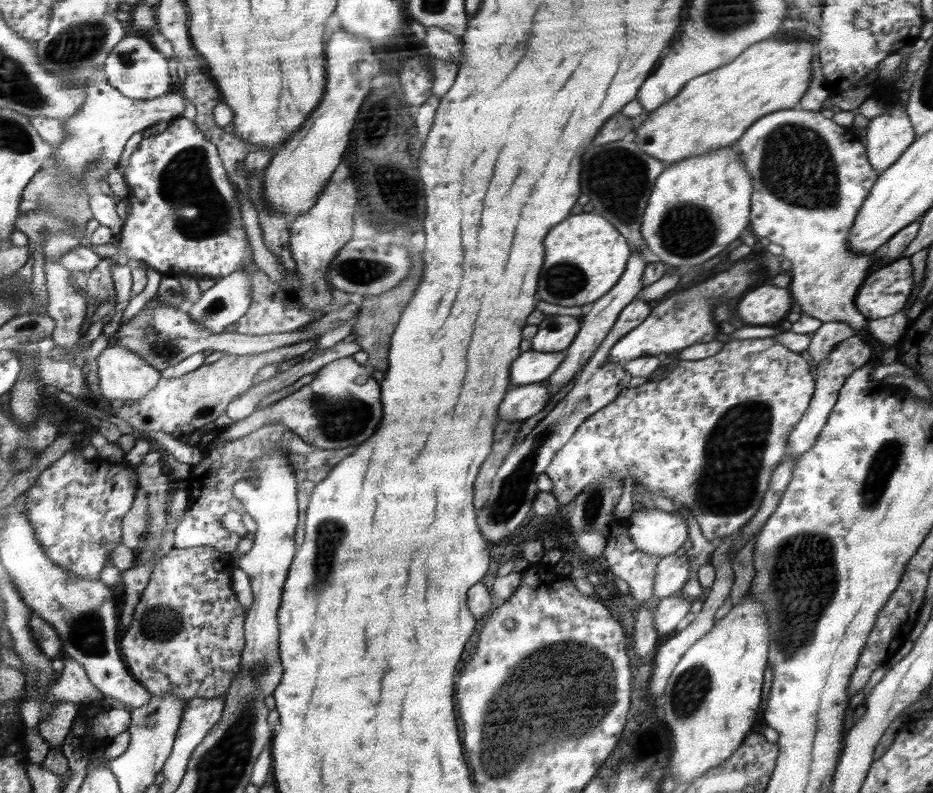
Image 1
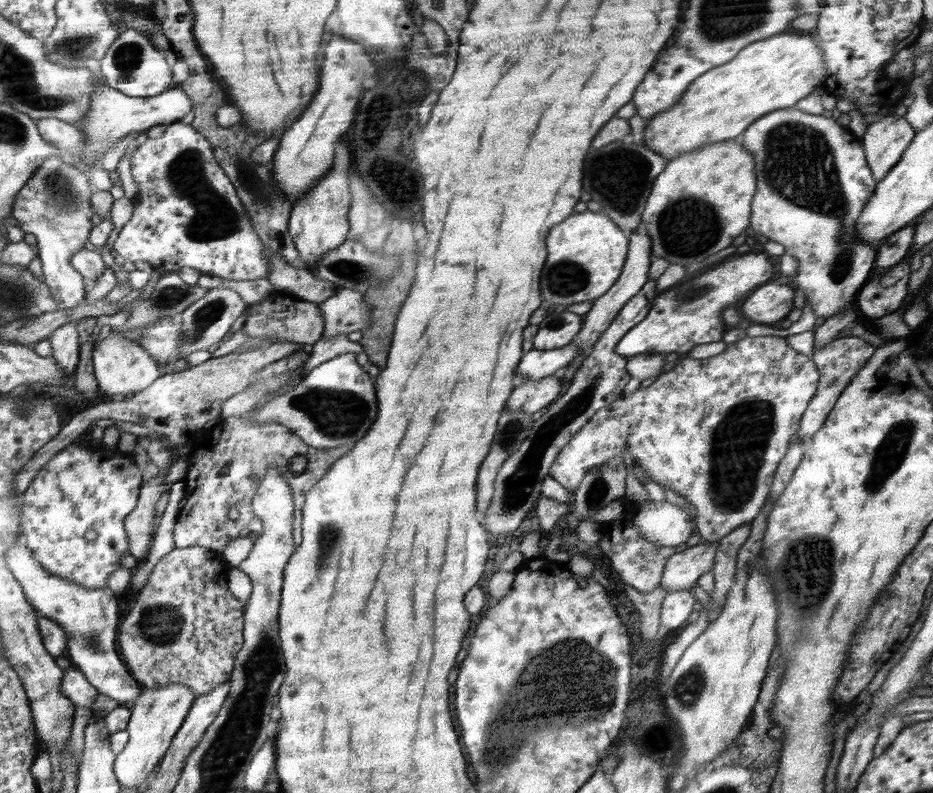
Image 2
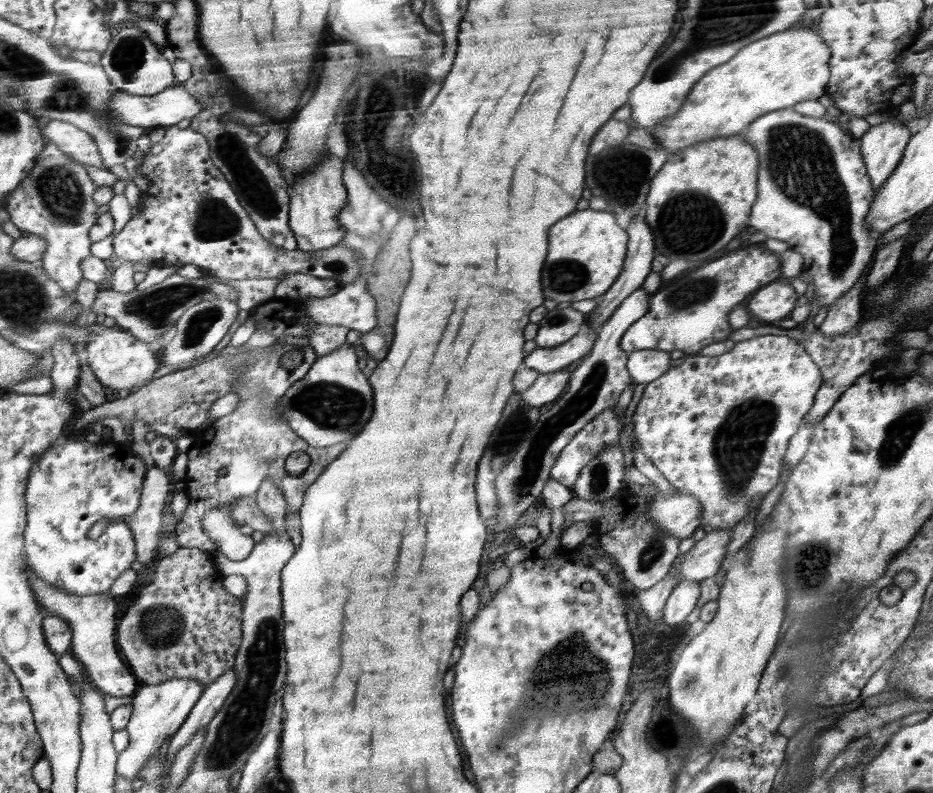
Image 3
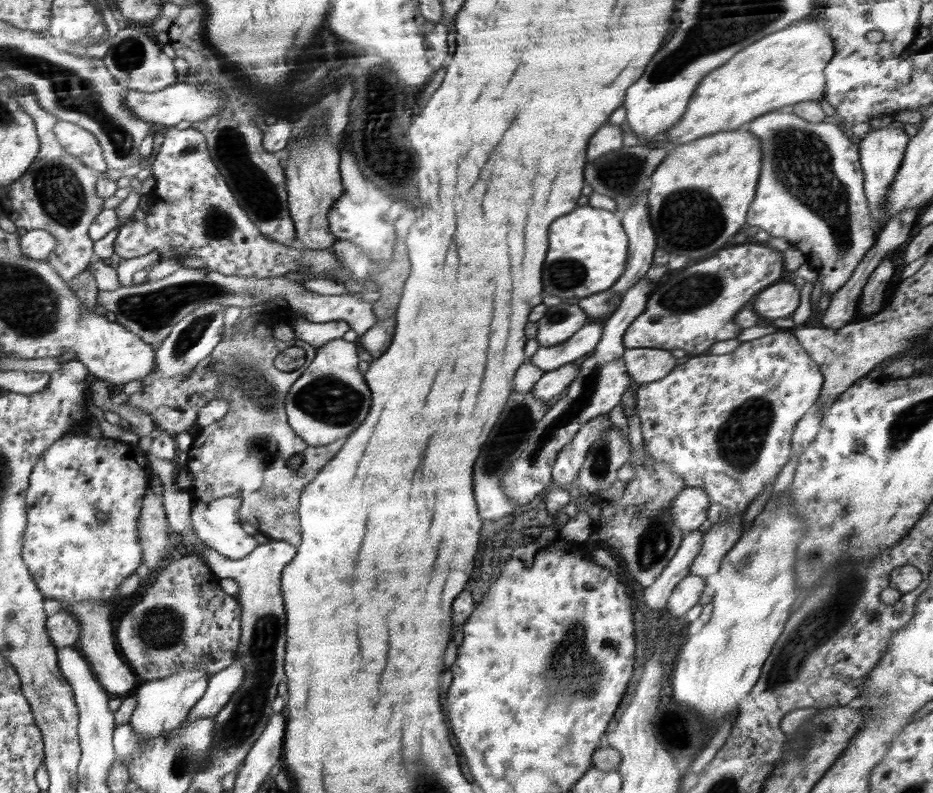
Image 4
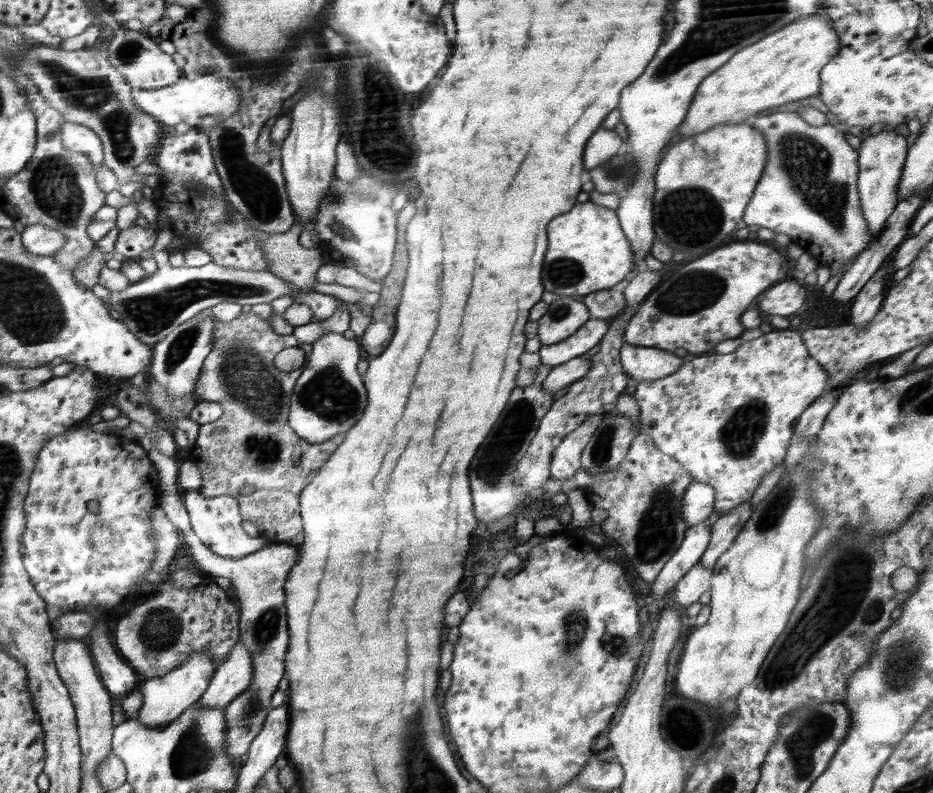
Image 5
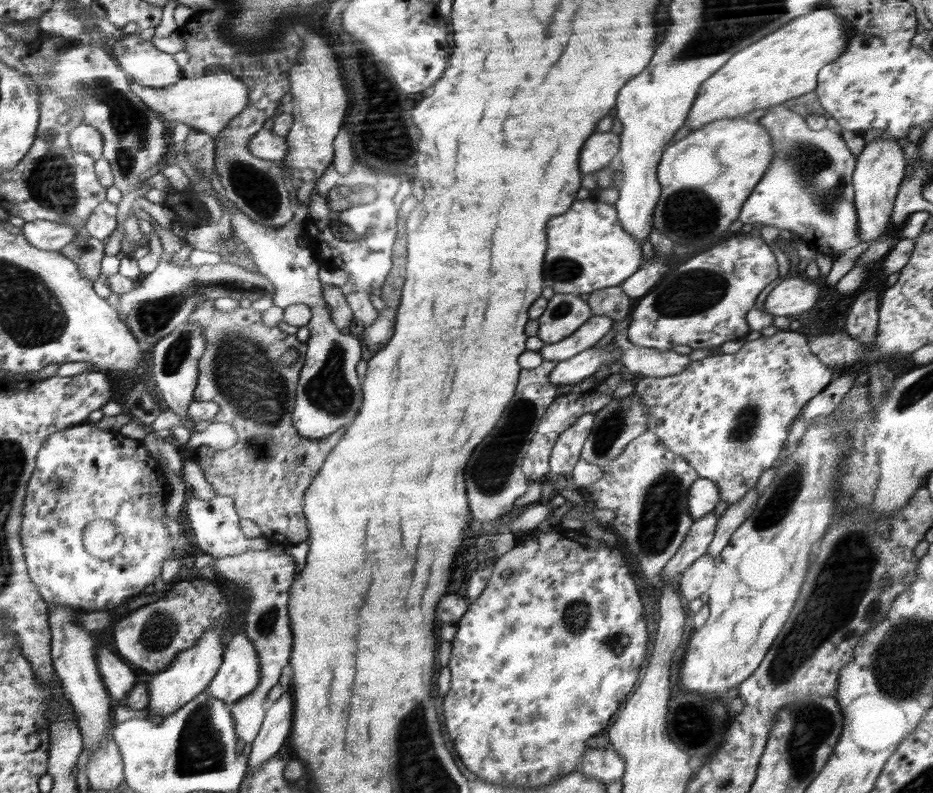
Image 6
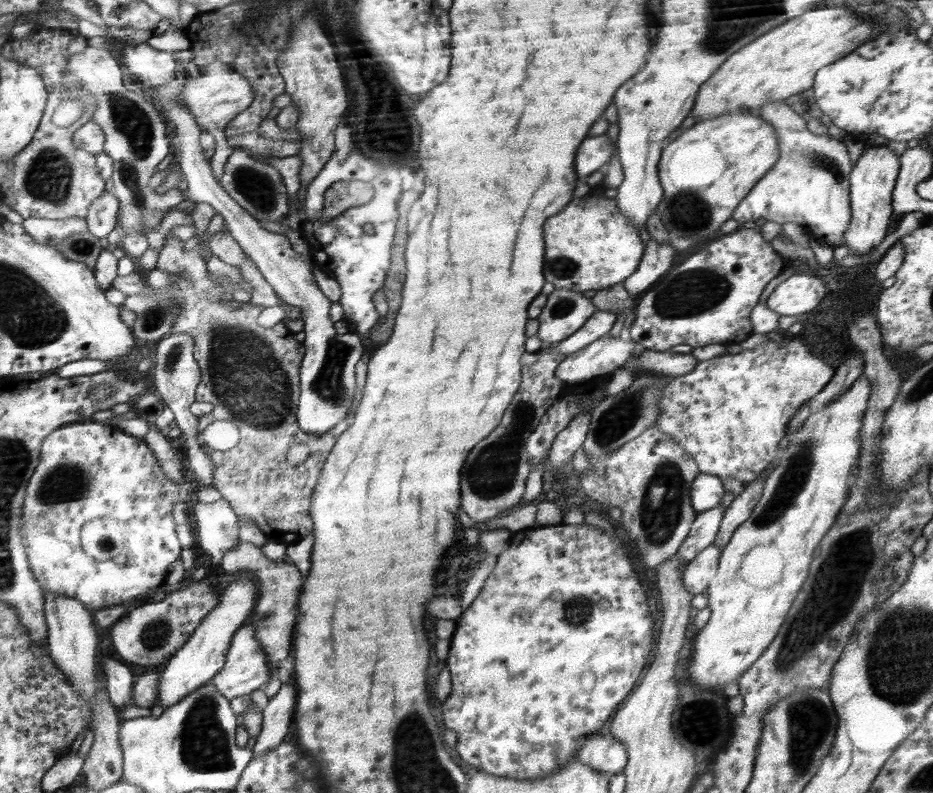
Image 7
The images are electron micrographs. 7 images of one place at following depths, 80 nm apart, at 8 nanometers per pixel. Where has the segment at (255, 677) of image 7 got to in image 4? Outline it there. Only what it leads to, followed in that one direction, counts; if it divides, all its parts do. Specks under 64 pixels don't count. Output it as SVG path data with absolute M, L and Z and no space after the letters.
M237 654L232 665L210 678L206 692L191 710L190 716L186 718L187 722L194 722L199 718L215 717L230 701L230 698L238 692L244 677L246 677L246 670L244 670L242 659Z

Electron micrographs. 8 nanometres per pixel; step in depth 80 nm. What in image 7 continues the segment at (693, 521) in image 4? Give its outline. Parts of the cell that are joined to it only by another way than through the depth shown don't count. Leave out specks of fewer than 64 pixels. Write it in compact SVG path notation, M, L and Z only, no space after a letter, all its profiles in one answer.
M700 473L691 487L691 505L696 513L721 504L726 493L723 482L715 474Z

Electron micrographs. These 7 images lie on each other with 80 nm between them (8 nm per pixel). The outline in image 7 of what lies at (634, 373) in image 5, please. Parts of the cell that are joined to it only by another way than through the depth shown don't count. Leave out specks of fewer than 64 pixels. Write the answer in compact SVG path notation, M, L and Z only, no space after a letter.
M644 349L636 359L628 360L628 364L636 365L638 370L645 373L656 373L666 378L684 376L695 370L698 360L689 354L675 354L672 351L656 352Z

